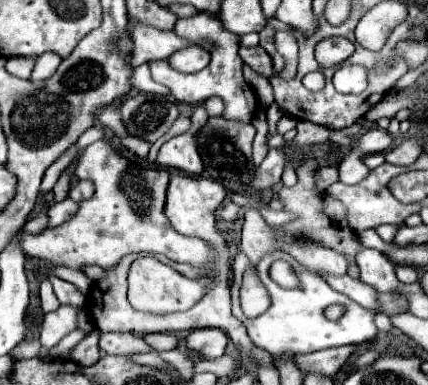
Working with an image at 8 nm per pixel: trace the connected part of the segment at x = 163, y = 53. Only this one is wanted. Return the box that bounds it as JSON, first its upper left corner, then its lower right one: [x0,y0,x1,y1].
[131,23,191,67]

